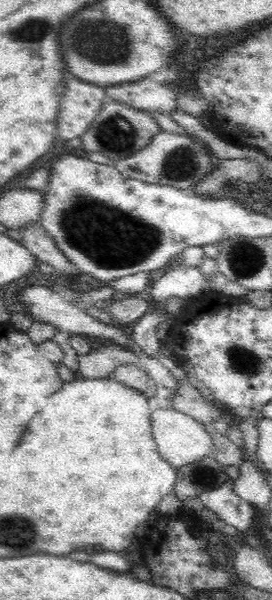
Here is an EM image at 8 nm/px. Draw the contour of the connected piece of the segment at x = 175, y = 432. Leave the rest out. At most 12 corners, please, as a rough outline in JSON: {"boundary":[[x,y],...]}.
{"boundary":[[153,409],[157,452],[176,470],[213,453],[193,417]]}

